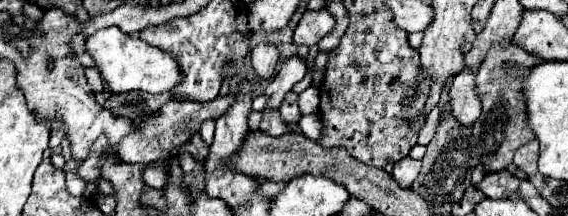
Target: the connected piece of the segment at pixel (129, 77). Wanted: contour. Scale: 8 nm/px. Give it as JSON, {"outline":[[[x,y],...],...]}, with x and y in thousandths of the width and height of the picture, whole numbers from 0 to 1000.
{"outline":[[[185,125],[174,134],[167,162],[150,181],[150,227],[164,264],[167,310],[185,384],[192,384],[199,431],[213,421],[259,421],[259,431],[287,431],[312,394],[315,356],[315,301],[312,282],[287,245],[283,227],[266,218],[262,199],[248,181],[234,181],[224,153],[217,153],[210,125]]]}

